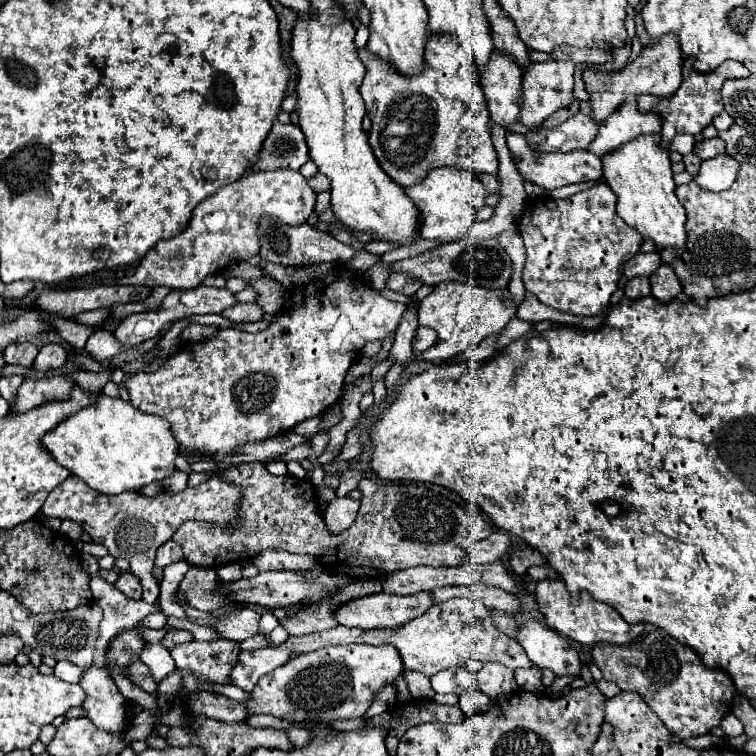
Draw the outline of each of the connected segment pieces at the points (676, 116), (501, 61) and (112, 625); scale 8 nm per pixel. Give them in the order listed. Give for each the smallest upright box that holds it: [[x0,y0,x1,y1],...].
[[637,58,751,150],[481,52,523,128],[81,556,161,666]]

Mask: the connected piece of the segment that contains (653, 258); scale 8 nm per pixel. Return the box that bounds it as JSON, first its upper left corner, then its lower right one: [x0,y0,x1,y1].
[623,252,661,278]

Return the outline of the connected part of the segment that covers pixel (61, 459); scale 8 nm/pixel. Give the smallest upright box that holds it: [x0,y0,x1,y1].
[43,396,179,496]

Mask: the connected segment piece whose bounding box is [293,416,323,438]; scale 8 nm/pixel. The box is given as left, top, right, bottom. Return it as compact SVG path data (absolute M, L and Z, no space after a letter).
M317 416L317 418L311 418L311 420L305 420L305 422L297 424L297 426L293 428L293 432L301 434L301 436L305 436L305 438L313 438L313 436L317 434L317 430L319 430L321 422L323 422L323 420L321 420L321 416Z

